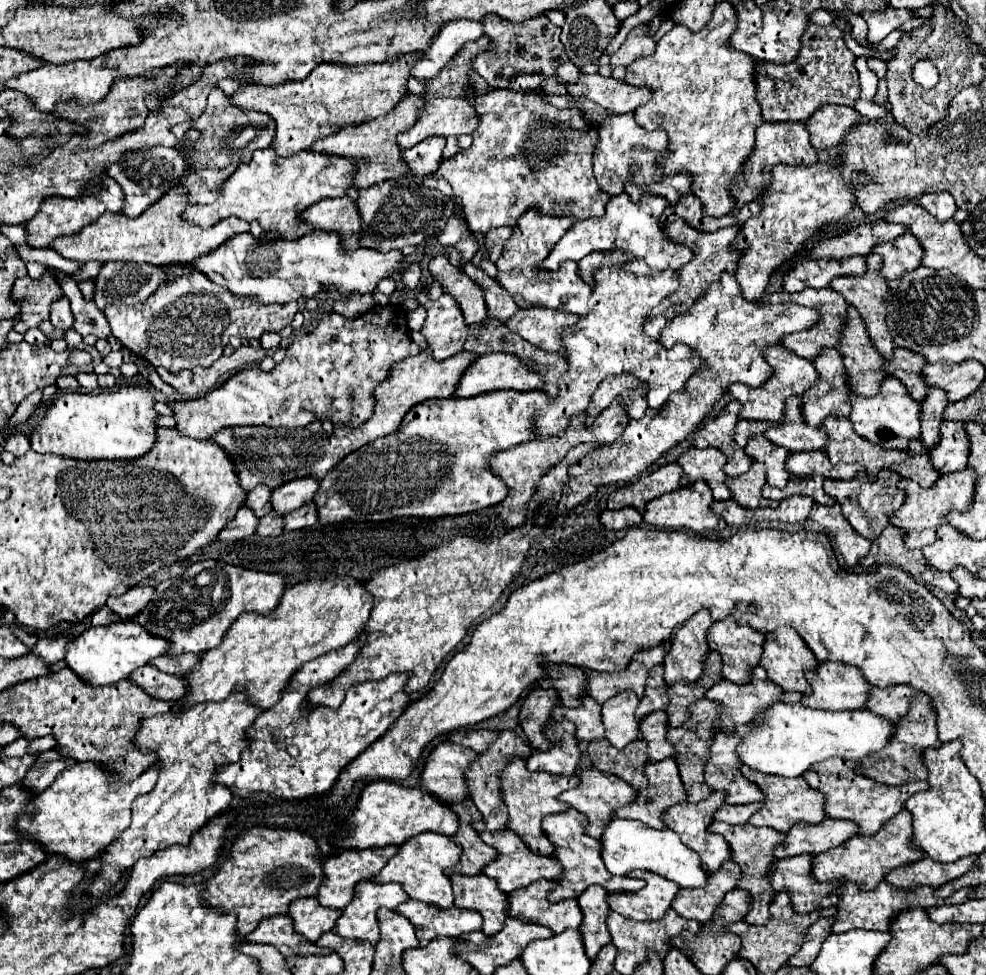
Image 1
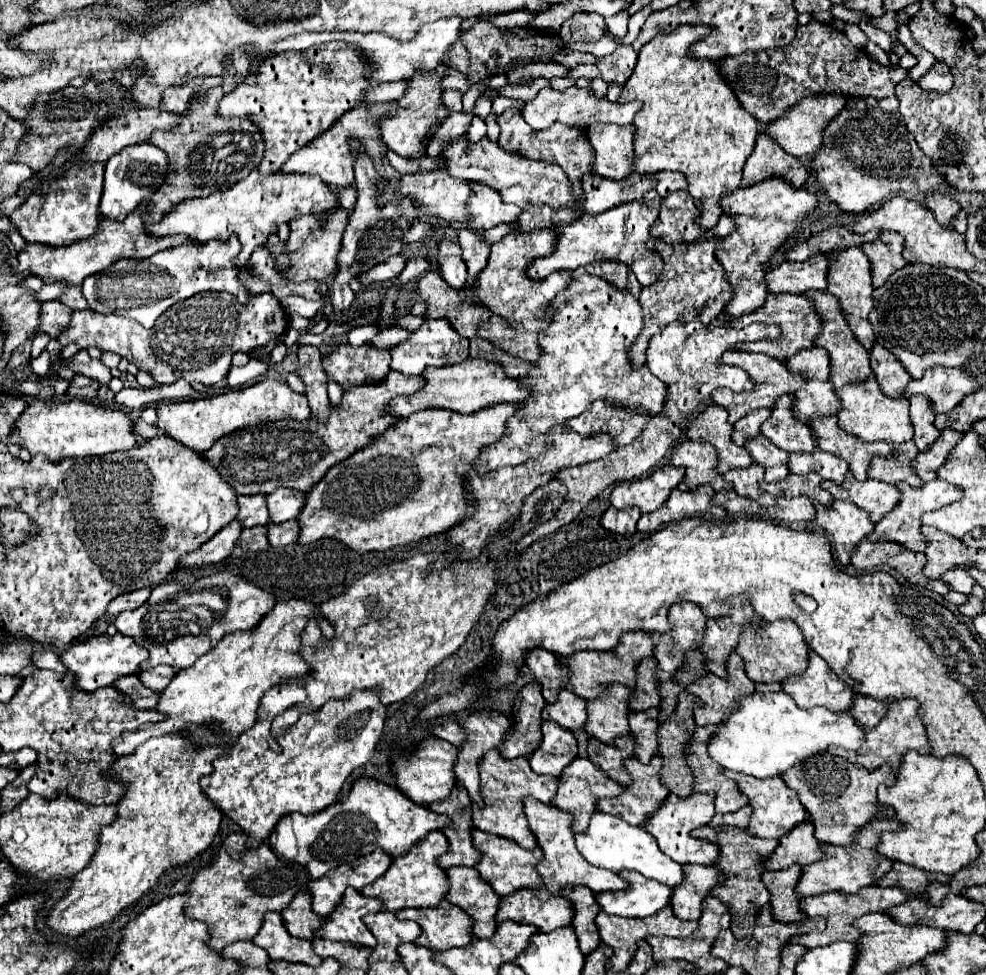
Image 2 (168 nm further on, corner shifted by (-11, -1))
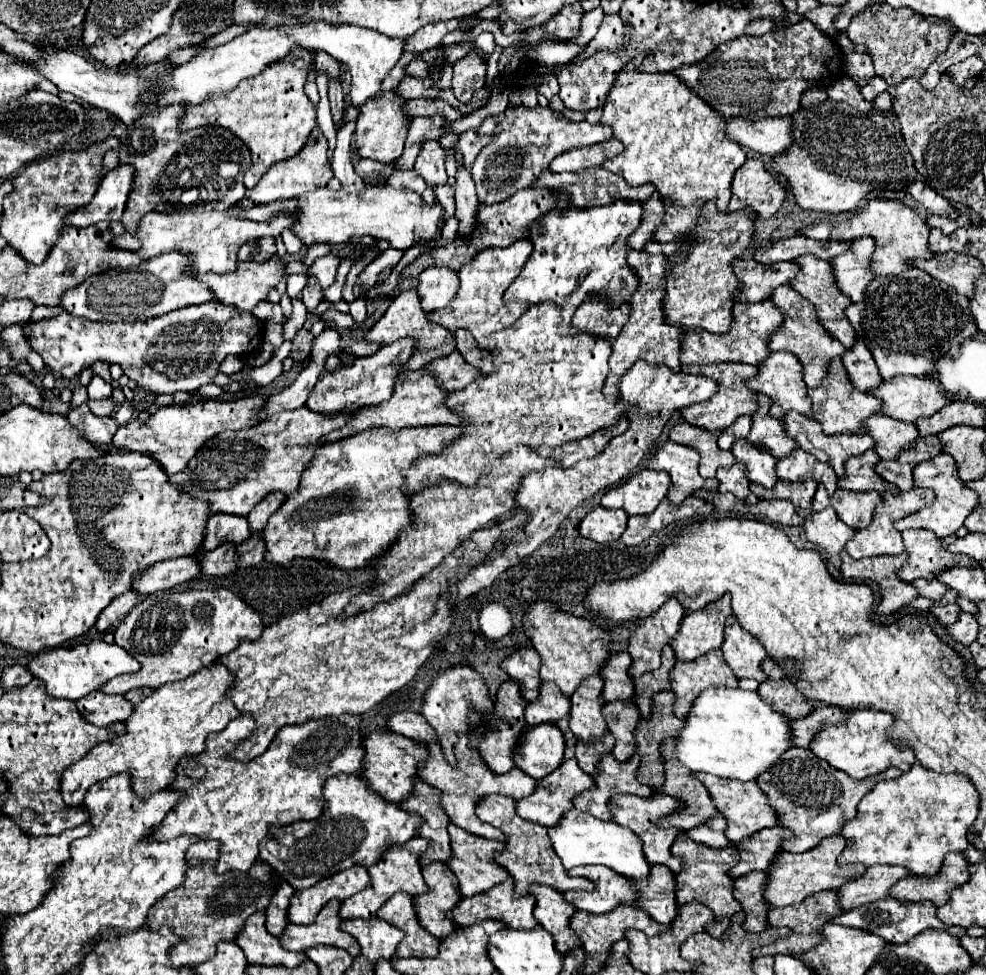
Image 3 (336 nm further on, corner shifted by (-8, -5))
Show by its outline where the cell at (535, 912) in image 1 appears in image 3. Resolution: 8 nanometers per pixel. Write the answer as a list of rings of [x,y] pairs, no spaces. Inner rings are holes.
[[[512,881],[492,887],[486,893],[478,893],[470,899],[460,899],[460,903],[448,913],[456,925],[472,925],[482,919],[496,919],[512,929],[534,929],[538,923],[532,915],[534,897],[512,897]]]

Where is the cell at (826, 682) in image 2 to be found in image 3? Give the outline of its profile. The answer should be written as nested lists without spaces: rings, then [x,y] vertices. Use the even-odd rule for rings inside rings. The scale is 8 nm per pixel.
[[[766,657],[762,661],[762,671],[768,675],[764,683],[758,687],[758,695],[772,705],[774,711],[782,713],[788,719],[802,719],[812,711],[812,705],[808,699],[798,693],[796,685],[786,677],[784,667],[780,667],[774,659]]]

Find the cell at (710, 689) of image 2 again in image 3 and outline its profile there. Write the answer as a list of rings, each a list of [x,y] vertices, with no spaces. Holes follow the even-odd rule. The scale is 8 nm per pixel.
[[[720,649],[702,655],[698,661],[676,661],[674,669],[670,671],[670,689],[676,695],[674,715],[684,719],[698,693],[710,685],[738,685],[738,679],[724,663]]]

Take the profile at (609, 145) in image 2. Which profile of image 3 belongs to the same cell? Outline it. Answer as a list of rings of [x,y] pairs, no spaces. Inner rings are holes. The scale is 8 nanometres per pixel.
[[[616,139],[602,141],[598,145],[572,149],[572,151],[566,151],[566,153],[558,155],[550,163],[550,171],[552,173],[562,173],[562,171],[578,171],[578,169],[586,169],[586,167],[600,167],[602,161],[606,161],[610,157],[616,157],[618,153],[622,153],[622,145]]]

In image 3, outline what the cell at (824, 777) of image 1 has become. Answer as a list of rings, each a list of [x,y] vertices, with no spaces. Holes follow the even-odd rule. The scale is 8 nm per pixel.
[[[792,747],[782,753],[780,759],[756,779],[756,783],[768,797],[768,805],[776,811],[778,825],[792,831],[792,837],[782,841],[782,849],[790,853],[802,853],[818,845],[822,837],[838,835],[856,813],[860,799],[872,791],[880,779],[884,779],[884,773],[878,777],[868,777],[866,781],[854,781],[846,777],[846,773],[814,757],[814,753],[808,749]]]

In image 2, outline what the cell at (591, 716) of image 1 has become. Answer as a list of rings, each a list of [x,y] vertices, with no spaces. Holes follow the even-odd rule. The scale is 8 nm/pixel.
[[[563,689],[557,703],[551,703],[543,709],[543,721],[555,721],[561,727],[569,731],[585,729],[587,721],[587,701],[583,697],[577,697],[569,689]]]

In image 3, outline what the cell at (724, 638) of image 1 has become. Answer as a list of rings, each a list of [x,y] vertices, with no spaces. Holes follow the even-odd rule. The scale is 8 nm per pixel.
[[[724,595],[698,611],[686,609],[678,633],[670,639],[676,659],[694,661],[704,653],[718,649],[724,641],[724,621],[728,615],[732,615],[730,595]]]

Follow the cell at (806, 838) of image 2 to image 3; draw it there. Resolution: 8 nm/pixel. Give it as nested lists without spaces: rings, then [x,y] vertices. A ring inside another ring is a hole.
[[[770,827],[762,829],[740,843],[734,843],[740,859],[738,863],[730,869],[730,877],[742,877],[750,871],[764,871],[770,867],[770,861],[774,859],[774,853],[780,851],[782,839],[790,837],[788,829],[782,827]]]

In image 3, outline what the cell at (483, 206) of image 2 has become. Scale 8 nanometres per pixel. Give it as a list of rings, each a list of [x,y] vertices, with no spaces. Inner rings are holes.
[[[518,105],[518,107],[508,107],[504,113],[490,115],[478,127],[478,135],[492,137],[492,141],[486,147],[482,147],[482,151],[478,153],[470,169],[478,199],[484,201],[484,195],[490,195],[490,201],[484,201],[484,203],[506,201],[516,191],[532,187],[538,175],[544,169],[548,169],[552,159],[558,157],[560,153],[570,151],[574,147],[586,147],[586,145],[612,139],[608,125],[598,125],[598,123],[590,125],[588,121],[572,123],[564,117],[556,119],[550,107],[540,107],[540,105],[536,105],[534,109]],[[498,153],[506,153],[506,159],[502,163],[496,161]]]

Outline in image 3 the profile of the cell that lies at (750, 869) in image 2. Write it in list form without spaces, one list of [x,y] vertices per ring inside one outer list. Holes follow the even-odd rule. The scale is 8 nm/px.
[[[680,833],[672,847],[670,847],[672,855],[682,859],[682,871],[676,875],[676,901],[678,905],[684,903],[702,903],[708,909],[712,909],[714,913],[714,921],[706,925],[706,933],[710,933],[710,937],[722,937],[722,933],[730,927],[730,917],[734,913],[740,911],[738,901],[732,895],[732,879],[728,875],[728,869],[732,869],[738,861],[738,853],[732,845],[724,847],[724,849],[712,849],[708,845],[696,843],[692,841],[686,833]]]

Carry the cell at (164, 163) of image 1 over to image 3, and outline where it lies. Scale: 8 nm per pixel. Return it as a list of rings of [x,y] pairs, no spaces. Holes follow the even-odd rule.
[[[118,165],[112,169],[98,185],[92,201],[66,217],[68,227],[90,227],[100,221],[120,221],[130,193],[130,181],[134,179],[134,169],[130,165]]]

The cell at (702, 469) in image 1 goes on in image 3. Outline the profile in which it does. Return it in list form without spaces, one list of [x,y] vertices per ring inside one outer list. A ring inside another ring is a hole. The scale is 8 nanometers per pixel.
[[[666,441],[654,457],[648,461],[648,469],[666,471],[670,475],[670,489],[666,499],[674,505],[680,505],[688,495],[692,495],[698,489],[716,491],[718,481],[716,479],[704,479],[698,473],[698,453],[694,449],[688,449],[686,445],[678,445],[674,441]]]

